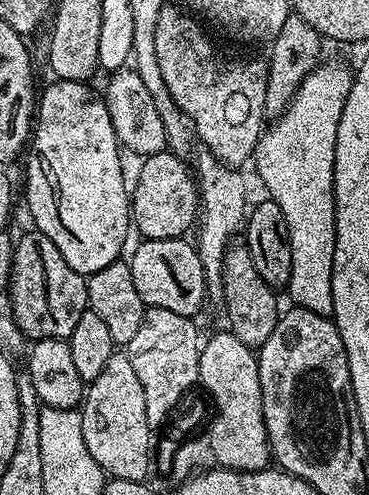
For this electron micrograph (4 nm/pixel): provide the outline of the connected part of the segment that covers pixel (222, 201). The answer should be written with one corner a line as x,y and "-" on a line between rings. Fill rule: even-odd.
205,148
197,151
198,170
196,166
196,181
200,195
200,217
196,222
196,249
200,256
200,264
204,264
206,289
209,301
216,304
222,302
222,265
226,249
232,245
234,233
243,229
248,217
248,202
246,206
246,186
237,169
225,166
214,153

